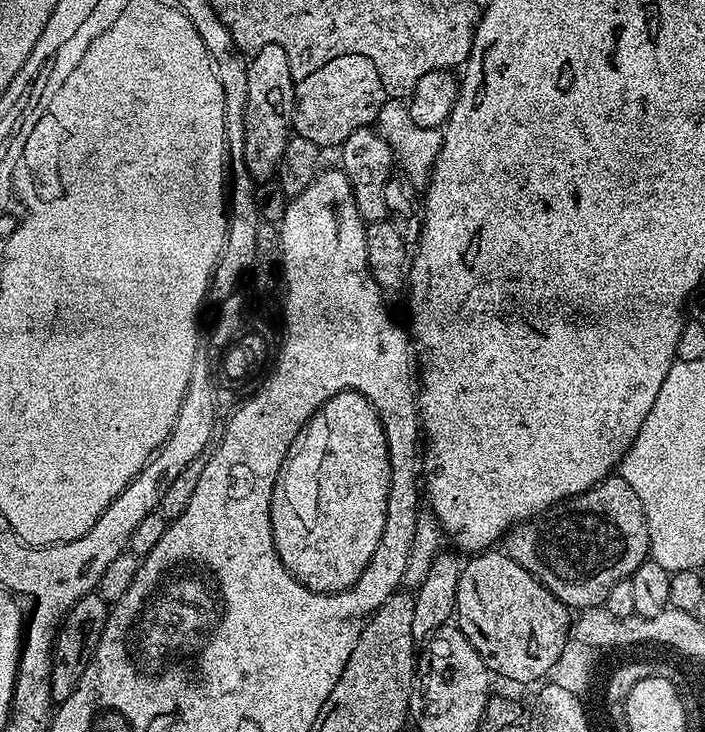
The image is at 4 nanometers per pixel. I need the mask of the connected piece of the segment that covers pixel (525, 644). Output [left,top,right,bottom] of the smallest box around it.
[455,550,570,684]

